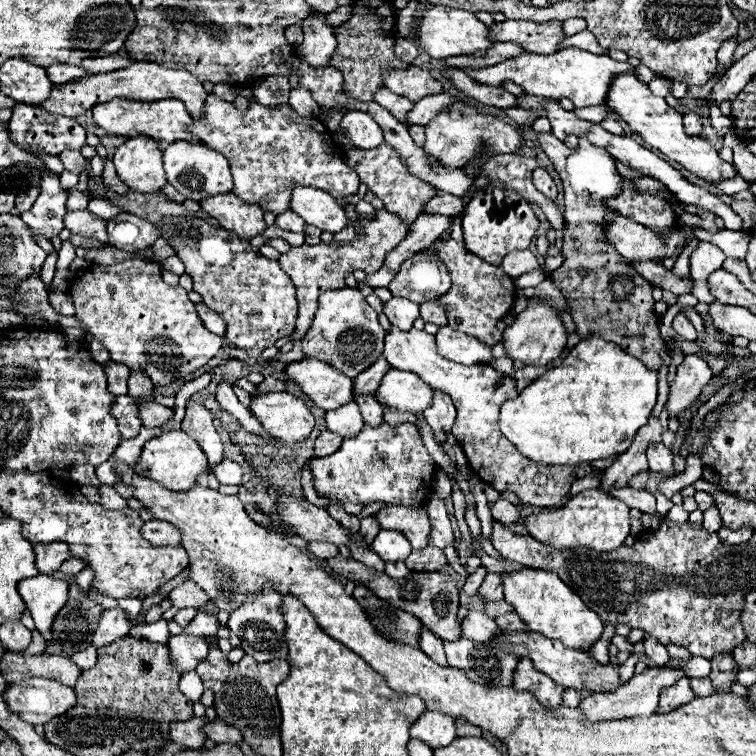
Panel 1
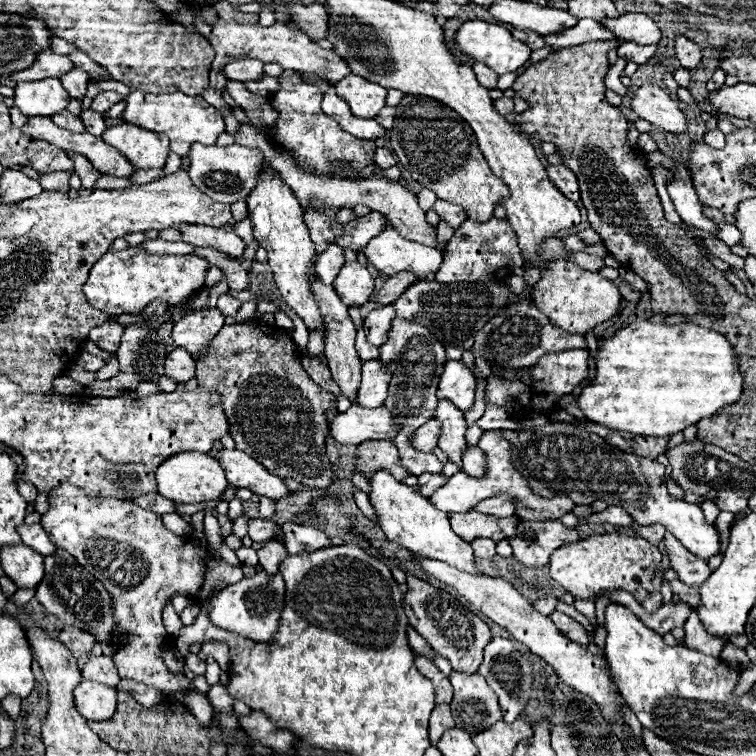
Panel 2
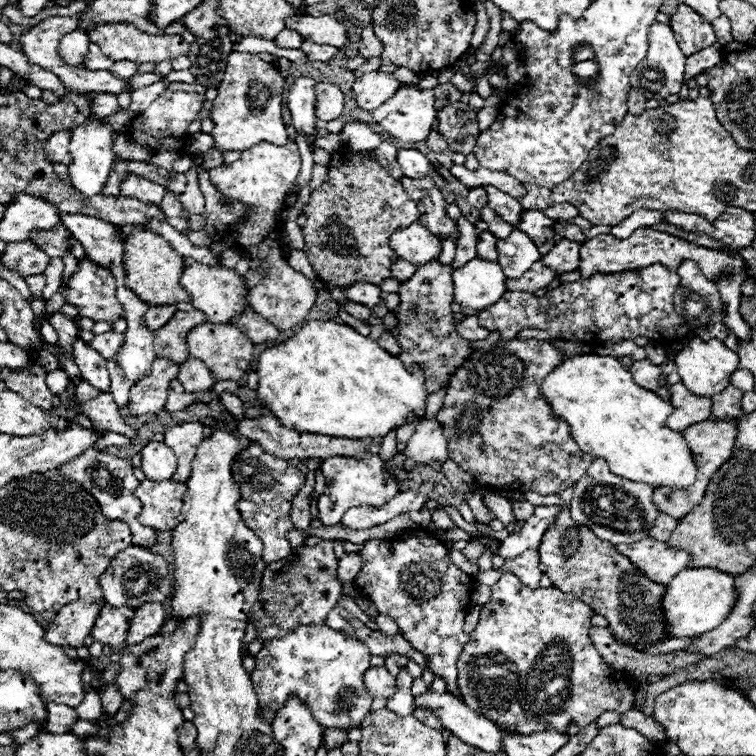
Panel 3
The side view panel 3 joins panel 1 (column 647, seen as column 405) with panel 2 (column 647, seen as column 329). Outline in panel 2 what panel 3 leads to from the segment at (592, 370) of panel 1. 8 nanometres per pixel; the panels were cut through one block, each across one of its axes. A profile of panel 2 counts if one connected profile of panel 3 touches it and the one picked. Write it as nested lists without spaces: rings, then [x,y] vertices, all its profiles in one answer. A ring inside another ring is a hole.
[[[636,320],[628,328],[602,340],[595,365],[596,378],[592,386],[586,386],[576,398],[578,406],[590,422],[636,436],[672,436],[698,424],[702,418],[714,416],[720,408],[734,404],[742,394],[738,354],[732,350],[732,344],[722,334],[690,322],[668,326],[664,322],[652,324],[648,320]]]

